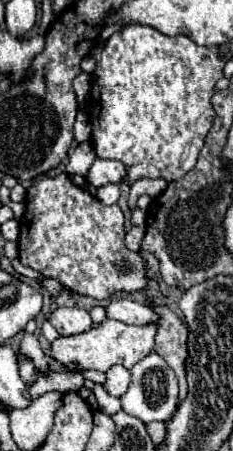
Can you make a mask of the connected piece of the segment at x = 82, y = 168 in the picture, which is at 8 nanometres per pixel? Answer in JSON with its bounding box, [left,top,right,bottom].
[67,141,97,177]

